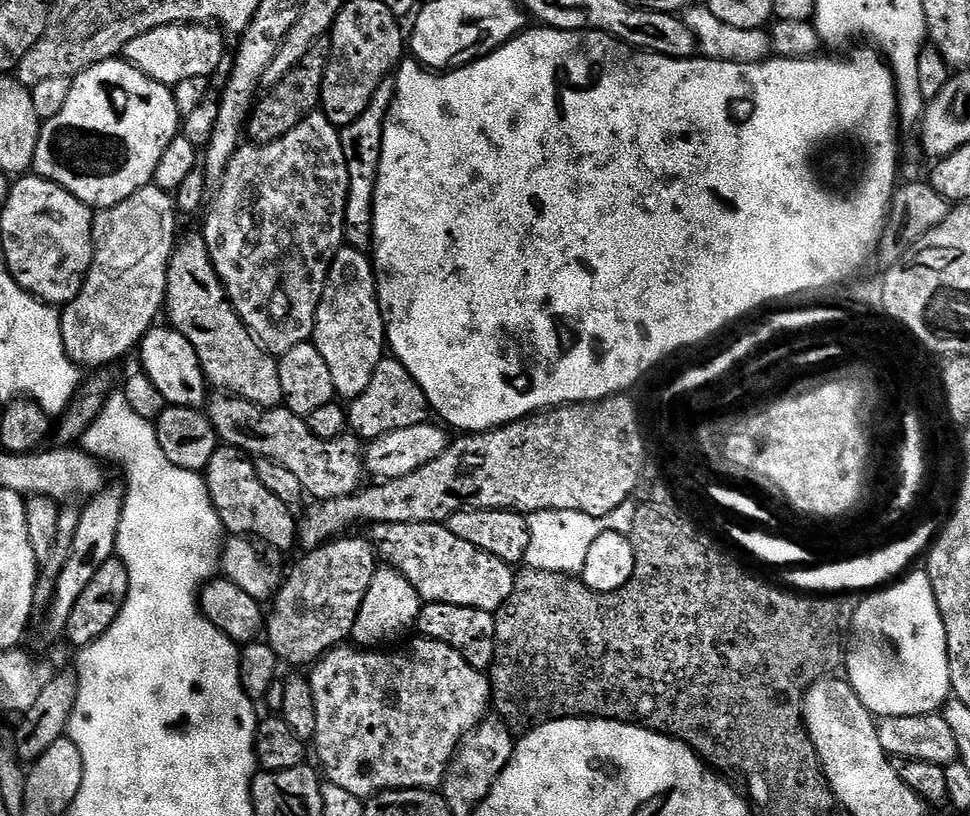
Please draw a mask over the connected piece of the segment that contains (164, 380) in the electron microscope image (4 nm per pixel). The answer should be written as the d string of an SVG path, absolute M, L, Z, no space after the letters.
M153 326L138 345L140 364L144 367L141 368L143 375L149 378L154 377L155 386L160 391L161 401L165 405L199 409L203 400L209 399L210 385L208 379L204 377L198 354L194 350L194 346L190 346L190 342L185 336L175 328L160 327Z

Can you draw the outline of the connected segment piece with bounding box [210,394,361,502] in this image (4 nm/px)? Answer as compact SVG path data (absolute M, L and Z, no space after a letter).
M220 394L216 401L213 399L210 419L215 428L217 437L227 447L239 448L241 452L251 454L253 457L265 456L276 464L281 464L306 491L317 496L317 501L333 500L336 496L353 495L361 487L360 484L360 444L355 435L345 434L335 440L323 440L310 430L307 419L296 416L286 406L263 409L259 404L252 404L248 400L233 398L228 394Z

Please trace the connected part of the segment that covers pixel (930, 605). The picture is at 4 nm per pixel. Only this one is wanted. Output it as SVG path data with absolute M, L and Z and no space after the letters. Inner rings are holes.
M909 571L905 575L903 583L889 583L871 594L865 595L865 600L861 604L853 605L851 609L854 614L855 635L853 644L846 648L846 669L848 668L847 679L850 681L853 690L860 695L862 702L872 712L872 715L884 719L886 717L916 717L930 716L939 713L944 705L948 703L953 695L952 679L950 678L950 658L948 657L948 633L944 625L944 619L940 613L940 604L937 600L937 588L932 584L931 575L927 571Z

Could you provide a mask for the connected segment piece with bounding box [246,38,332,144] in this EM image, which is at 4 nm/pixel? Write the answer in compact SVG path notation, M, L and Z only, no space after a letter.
M331 39L320 40L310 54L300 59L292 71L287 72L276 84L271 85L269 96L261 95L253 107L246 125L246 136L253 144L269 144L294 130L306 117L317 111L320 103L320 87L324 84L324 71L328 69L328 57L332 50Z

